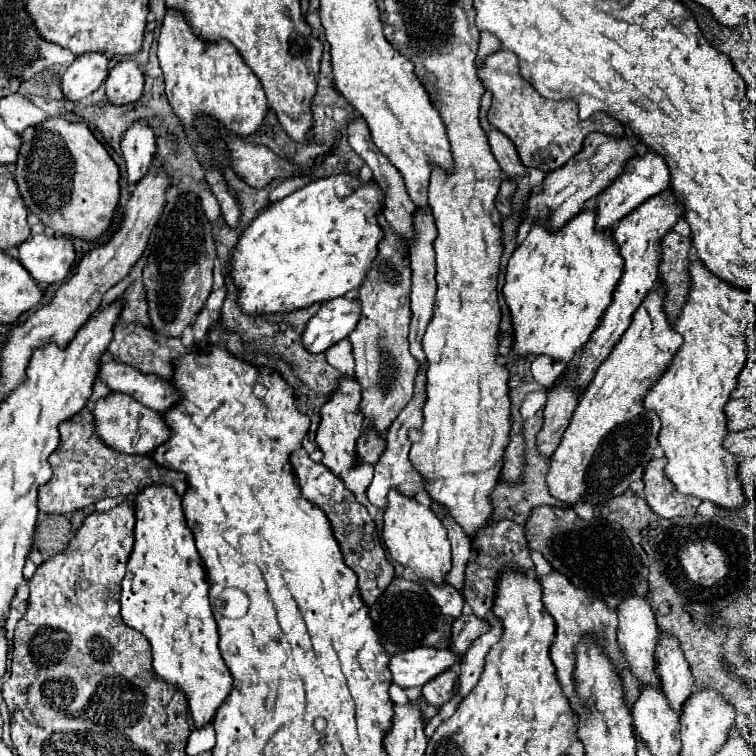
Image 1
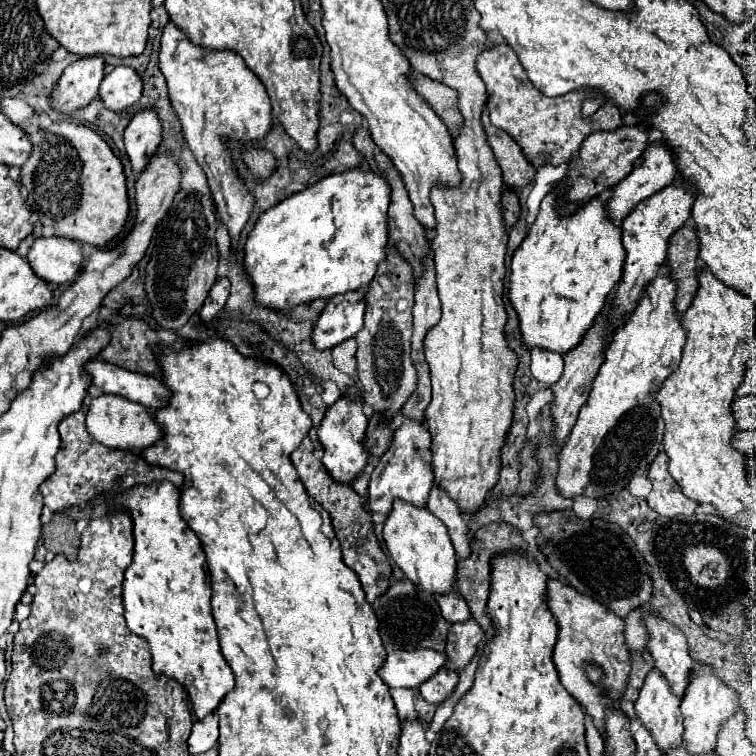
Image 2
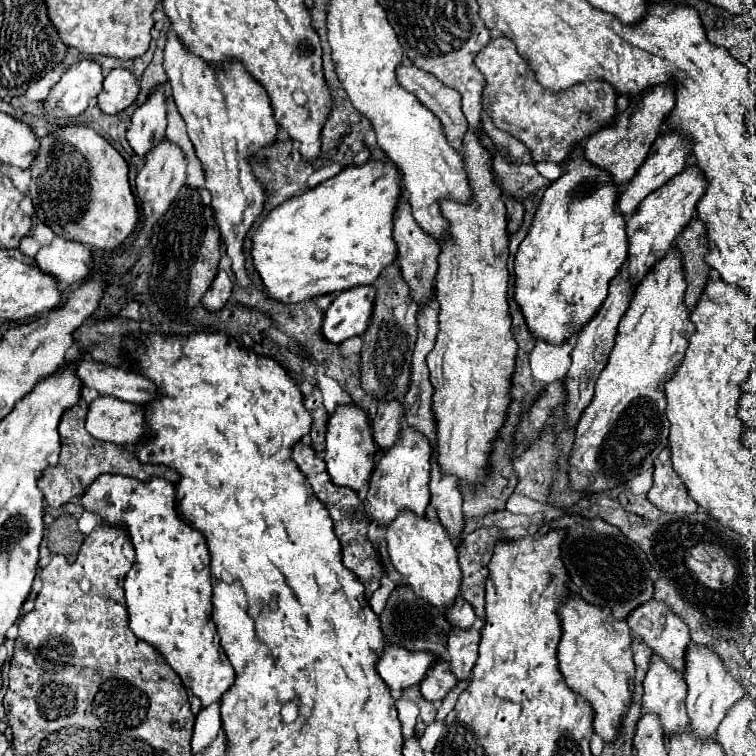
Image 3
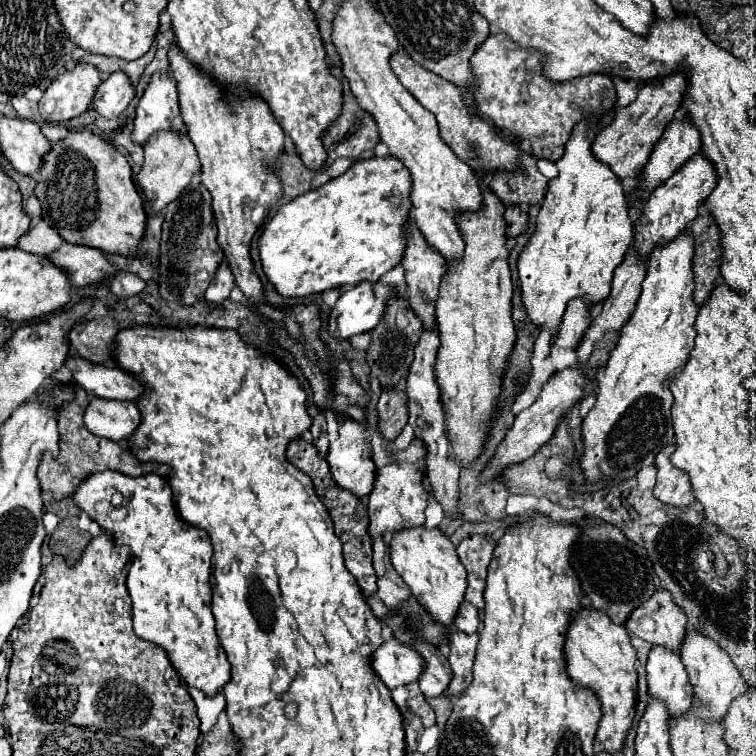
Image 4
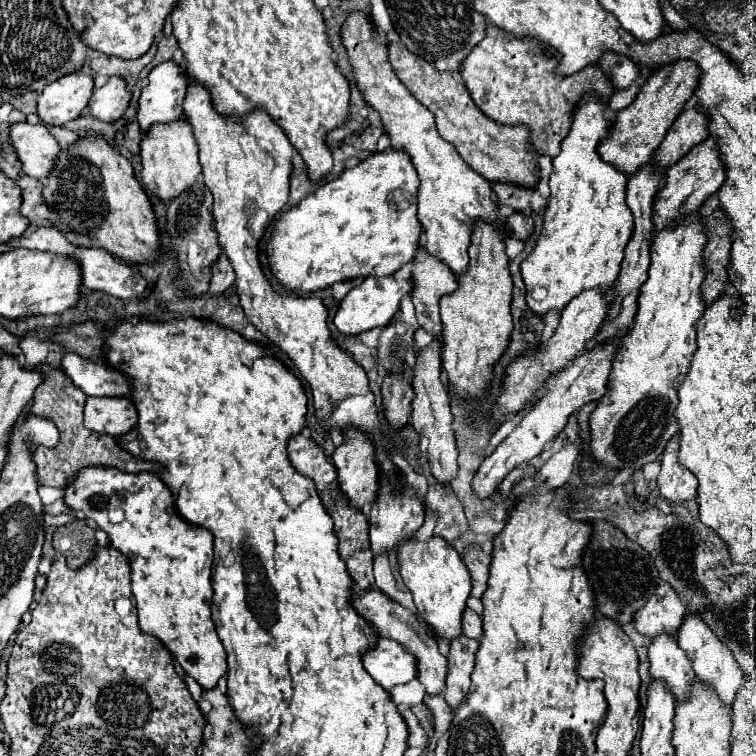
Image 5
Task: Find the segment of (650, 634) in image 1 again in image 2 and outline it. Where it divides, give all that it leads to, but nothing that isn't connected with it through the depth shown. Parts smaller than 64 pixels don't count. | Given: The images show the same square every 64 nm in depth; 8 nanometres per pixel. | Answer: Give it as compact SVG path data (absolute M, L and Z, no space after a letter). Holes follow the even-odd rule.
M640 608L636 612L630 612L626 618L626 644L632 652L638 652L638 650L644 650L646 648L646 642L648 642L648 634L646 634L646 628L642 624L642 612Z

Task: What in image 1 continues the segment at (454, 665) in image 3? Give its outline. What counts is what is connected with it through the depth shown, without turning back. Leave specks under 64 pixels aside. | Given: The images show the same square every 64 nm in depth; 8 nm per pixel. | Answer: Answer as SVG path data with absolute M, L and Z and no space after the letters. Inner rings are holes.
M466 612L458 620L454 620L454 624L452 624L452 644L450 644L450 650L456 656L464 658L468 648L472 646L472 642L476 638L480 638L486 630L488 630L488 624L484 624L484 620L480 620L476 616L472 616L470 612Z

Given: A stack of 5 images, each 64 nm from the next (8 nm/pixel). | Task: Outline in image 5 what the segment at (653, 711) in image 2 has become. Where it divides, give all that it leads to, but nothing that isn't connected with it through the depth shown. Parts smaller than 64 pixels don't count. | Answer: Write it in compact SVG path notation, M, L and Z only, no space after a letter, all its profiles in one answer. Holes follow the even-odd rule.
M658 634L648 646L650 658L650 676L656 680L664 680L676 700L684 700L690 692L690 684L694 680L692 658L678 646L676 636Z

